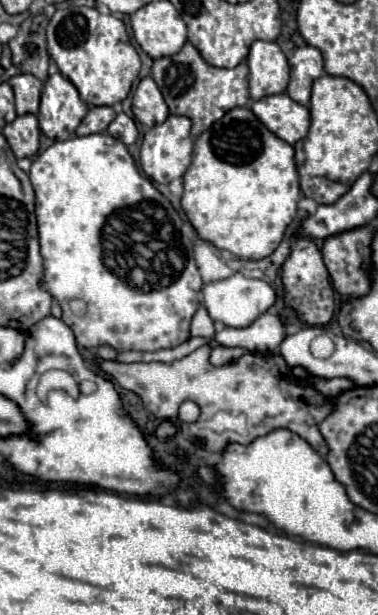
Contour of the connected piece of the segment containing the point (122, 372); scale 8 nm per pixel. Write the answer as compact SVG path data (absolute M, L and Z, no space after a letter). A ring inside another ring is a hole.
M202 346L194 350L192 354L174 360L170 364L164 362L148 362L148 364L120 364L120 362L108 362L102 360L100 356L94 356L96 366L112 376L124 390L134 392L142 404L160 420L170 420L176 422L180 428L180 434L184 436L182 446L190 448L190 440L194 436L206 440L206 448L202 448L202 456L210 460L210 464L220 464L222 454L230 442L236 444L250 444L252 440L268 434L270 430L276 428L290 428L298 436L302 436L320 456L326 456L328 448L326 442L322 440L318 432L318 422L324 420L332 412L332 398L322 396L316 392L312 384L302 386L298 380L294 382L292 372L288 370L286 362L282 360L280 354L244 354L242 358L224 364L220 368L212 366L208 362L208 346ZM184 400L194 400L202 414L198 422L194 424L184 424L178 422L178 408ZM228 410L228 412L238 412L246 414L248 418L248 436L240 436L236 432L224 432L216 434L214 430L206 428L204 422L214 416L214 412Z

